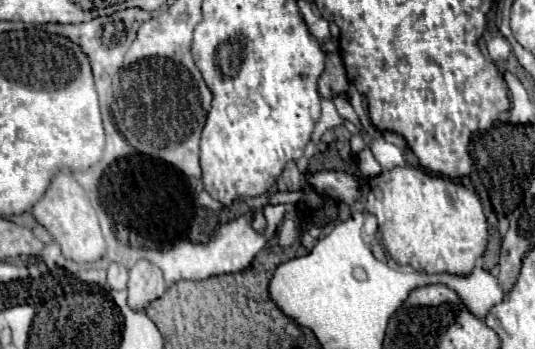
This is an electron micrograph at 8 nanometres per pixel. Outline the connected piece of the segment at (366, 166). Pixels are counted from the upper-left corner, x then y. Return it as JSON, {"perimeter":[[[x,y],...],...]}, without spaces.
{"perimeter":[[[368,146],[358,154],[358,168],[360,168],[360,174],[366,178],[378,176],[382,172],[382,166],[378,164],[378,160],[374,158],[374,154]]]}

